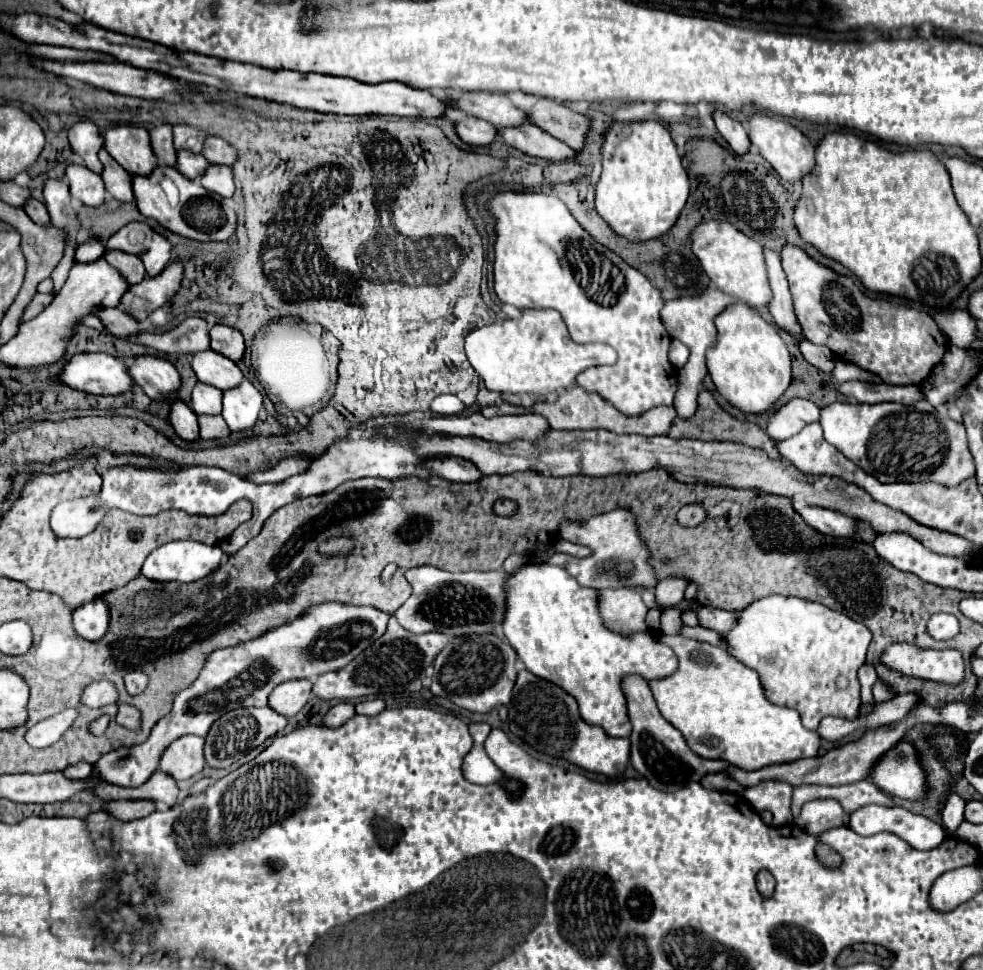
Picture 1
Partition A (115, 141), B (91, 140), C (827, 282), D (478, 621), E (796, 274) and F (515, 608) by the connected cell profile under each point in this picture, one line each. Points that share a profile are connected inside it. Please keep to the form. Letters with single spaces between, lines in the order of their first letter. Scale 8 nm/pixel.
A
B
C E
D
F

